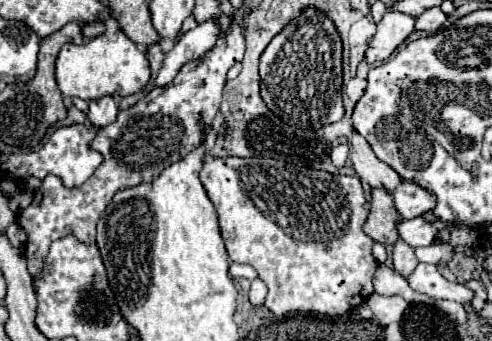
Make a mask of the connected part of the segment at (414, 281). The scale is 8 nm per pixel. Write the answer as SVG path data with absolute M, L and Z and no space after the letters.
M419 264L415 272L407 278L407 282L415 292L421 292L436 301L469 302L473 298L473 292L467 290L463 284L453 284L445 280L435 264Z

